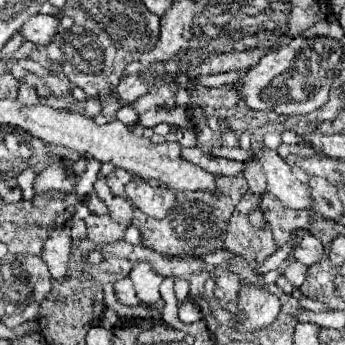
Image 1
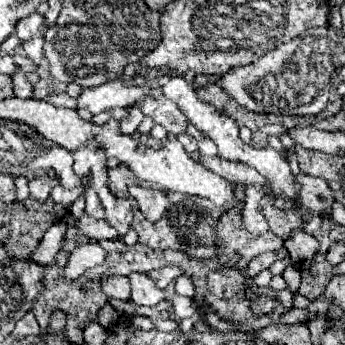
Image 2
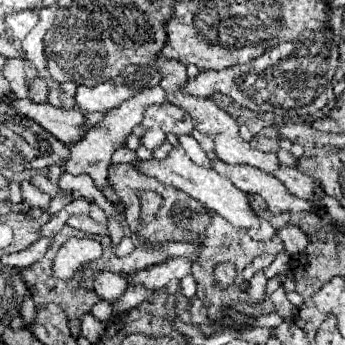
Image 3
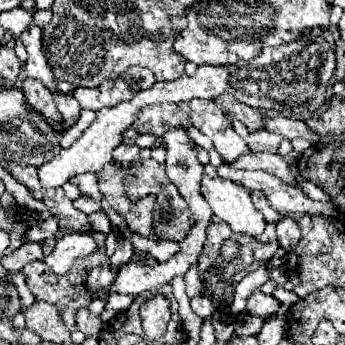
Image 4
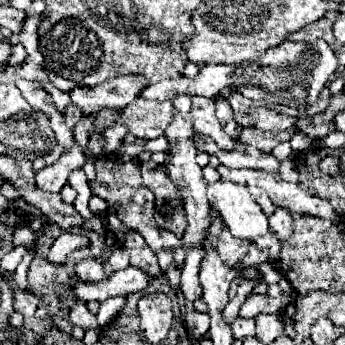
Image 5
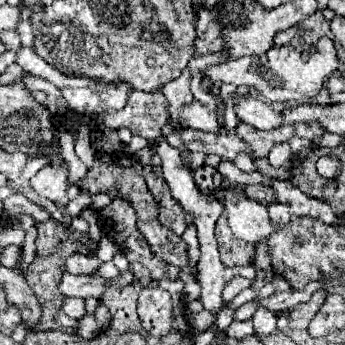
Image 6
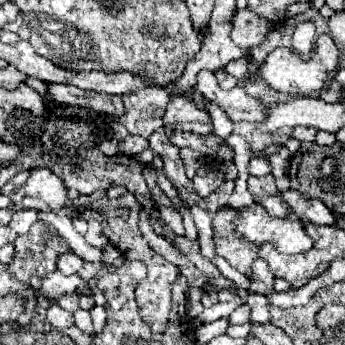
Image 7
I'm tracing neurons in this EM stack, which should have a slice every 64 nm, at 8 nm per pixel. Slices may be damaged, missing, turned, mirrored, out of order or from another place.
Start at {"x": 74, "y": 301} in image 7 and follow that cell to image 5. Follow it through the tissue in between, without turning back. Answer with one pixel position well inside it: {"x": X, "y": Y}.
{"x": 79, "y": 316}

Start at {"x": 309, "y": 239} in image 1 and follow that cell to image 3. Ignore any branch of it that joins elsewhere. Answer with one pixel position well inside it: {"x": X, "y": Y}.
{"x": 295, "y": 240}

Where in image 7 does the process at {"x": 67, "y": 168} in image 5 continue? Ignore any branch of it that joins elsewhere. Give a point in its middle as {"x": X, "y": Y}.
{"x": 43, "y": 184}

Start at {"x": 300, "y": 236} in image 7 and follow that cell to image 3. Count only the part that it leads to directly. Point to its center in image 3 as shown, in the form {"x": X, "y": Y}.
{"x": 221, "y": 196}

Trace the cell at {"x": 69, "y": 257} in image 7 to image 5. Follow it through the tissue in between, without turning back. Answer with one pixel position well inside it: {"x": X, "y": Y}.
{"x": 90, "y": 270}

